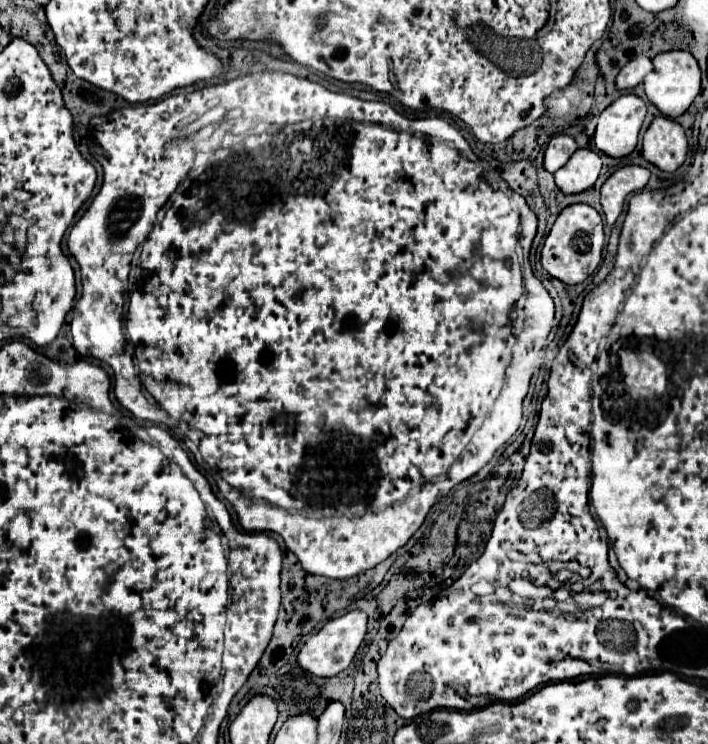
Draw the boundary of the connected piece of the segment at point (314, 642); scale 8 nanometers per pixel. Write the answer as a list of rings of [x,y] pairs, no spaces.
[[[360,609],[348,611],[342,617],[330,619],[316,635],[312,635],[300,649],[298,653],[298,665],[306,671],[310,671],[312,675],[318,677],[334,677],[336,673],[340,673],[342,669],[346,669],[350,665],[350,661],[354,659],[364,635],[366,635],[366,621],[368,615]]]

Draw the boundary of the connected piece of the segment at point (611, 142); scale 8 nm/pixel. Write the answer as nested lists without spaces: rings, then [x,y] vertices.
[[[624,93],[610,103],[598,117],[594,143],[596,151],[610,157],[624,157],[636,149],[638,133],[646,117],[646,103],[634,95]]]

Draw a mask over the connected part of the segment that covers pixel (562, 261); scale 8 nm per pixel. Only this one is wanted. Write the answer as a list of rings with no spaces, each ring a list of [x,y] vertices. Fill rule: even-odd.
[[[574,203],[568,205],[552,225],[540,251],[540,263],[552,277],[560,279],[562,283],[576,285],[598,269],[602,247],[604,247],[604,223],[600,219],[600,213],[586,203]]]

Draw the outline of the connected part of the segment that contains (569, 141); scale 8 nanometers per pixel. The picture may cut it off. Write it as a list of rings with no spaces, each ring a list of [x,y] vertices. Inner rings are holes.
[[[554,135],[544,151],[544,169],[550,173],[558,171],[576,149],[578,145],[570,135]]]

